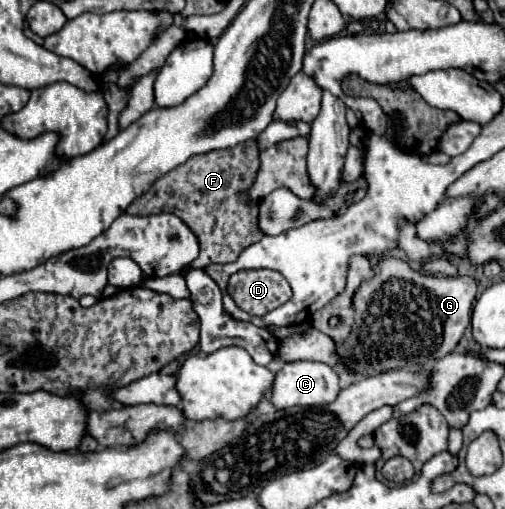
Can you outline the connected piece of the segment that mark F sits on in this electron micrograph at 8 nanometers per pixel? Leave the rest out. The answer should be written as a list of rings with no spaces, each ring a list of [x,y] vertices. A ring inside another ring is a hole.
[[[249,140],[233,148],[193,156],[185,164],[161,176],[145,194],[135,198],[129,206],[129,214],[149,216],[171,212],[179,216],[197,236],[201,246],[201,252],[197,260],[191,262],[191,268],[207,268],[209,264],[235,262],[247,246],[263,238],[257,228],[259,208],[249,206],[245,198],[245,190],[253,184],[259,166],[257,154],[257,142]]]

